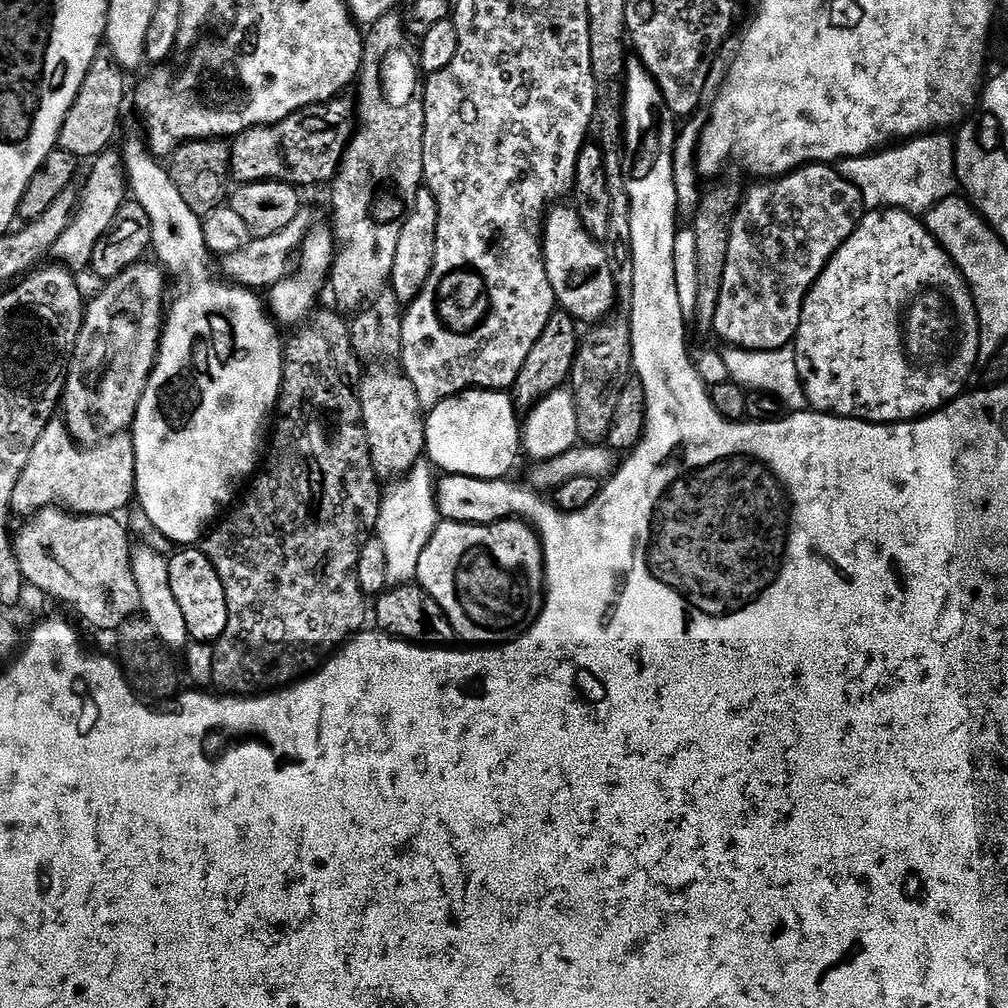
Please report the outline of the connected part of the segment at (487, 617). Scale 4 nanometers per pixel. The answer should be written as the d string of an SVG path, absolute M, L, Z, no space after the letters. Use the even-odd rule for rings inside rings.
M519 518L493 520L491 522L444 520L434 530L430 542L426 544L426 550L422 550L422 559L418 562L418 570L416 571L416 580L428 591L430 598L434 598L434 602L438 602L438 606L442 606L446 618L452 624L452 629L455 630L457 637L461 641L467 642L472 646L503 644L509 640L515 640L527 628L534 626L534 622L540 616L540 611L544 609L544 594L546 591L544 587L544 543L540 541L540 534L533 525Z

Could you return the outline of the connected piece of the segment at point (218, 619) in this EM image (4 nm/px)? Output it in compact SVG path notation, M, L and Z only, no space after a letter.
M188 546L175 557L169 559L170 586L174 590L174 598L178 598L178 606L182 606L182 615L186 618L188 635L193 641L209 640L215 642L228 625L228 603L226 590L218 570L212 565L212 559L196 546Z

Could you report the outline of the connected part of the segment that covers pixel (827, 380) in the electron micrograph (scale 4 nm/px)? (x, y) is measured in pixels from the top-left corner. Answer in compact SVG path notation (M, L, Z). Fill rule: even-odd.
M877 208L875 210L865 211L863 215L861 215L860 222L857 224L856 229L850 234L850 238L846 238L844 245L832 255L832 259L829 260L828 265L824 268L824 273L817 278L816 283L813 284L812 289L809 290L808 296L804 300L804 305L802 306L802 318L800 319L798 330L796 331L794 351L796 354L796 361L798 362L798 374L804 383L804 393L808 396L809 405L811 405L815 411L827 412L829 416L845 416L848 420L868 420L871 424L902 424L919 420L931 413L940 411L944 405L952 403L957 396L965 391L964 383L967 382L968 375L970 375L975 368L978 368L978 361L980 359L980 319L976 313L976 303L972 297L972 291L968 288L964 276L957 270L956 264L948 256L948 251L946 251L930 234L927 223L925 223L919 215L911 212L904 212L901 208Z

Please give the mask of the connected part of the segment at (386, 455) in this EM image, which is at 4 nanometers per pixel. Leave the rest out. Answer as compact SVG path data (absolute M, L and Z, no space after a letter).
M392 366L369 368L372 369L358 380L364 428L368 431L370 454L376 467L376 475L381 481L392 482L421 463L425 455L426 410L422 402L418 402L418 390L414 390L414 382L410 382L404 371L396 369L395 372Z

